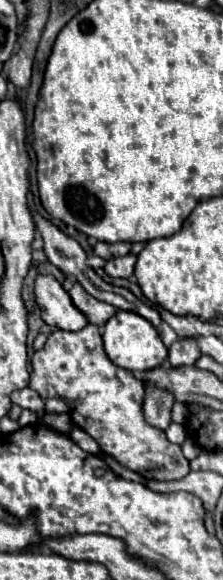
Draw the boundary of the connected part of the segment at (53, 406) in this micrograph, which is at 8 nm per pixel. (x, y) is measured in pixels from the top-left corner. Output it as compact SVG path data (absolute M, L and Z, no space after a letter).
M49 398L45 402L45 412L47 414L59 414L59 412L69 412L69 408L61 398Z

